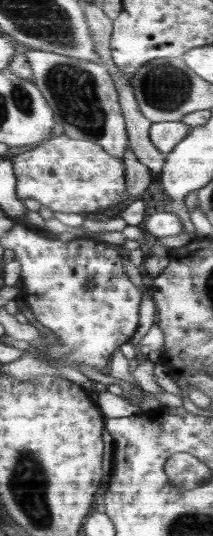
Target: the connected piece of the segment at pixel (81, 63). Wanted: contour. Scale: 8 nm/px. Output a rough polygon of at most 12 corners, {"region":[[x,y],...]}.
{"region":[[28,50],[55,125],[123,159],[128,134],[106,66]]}

